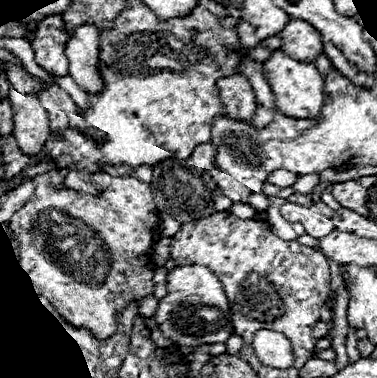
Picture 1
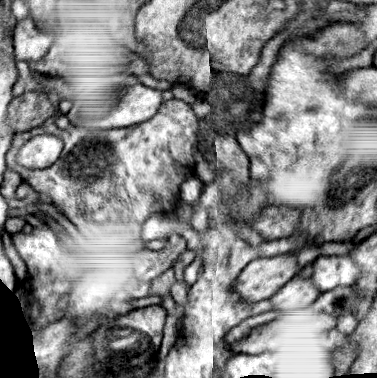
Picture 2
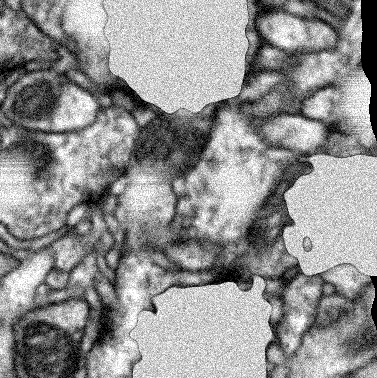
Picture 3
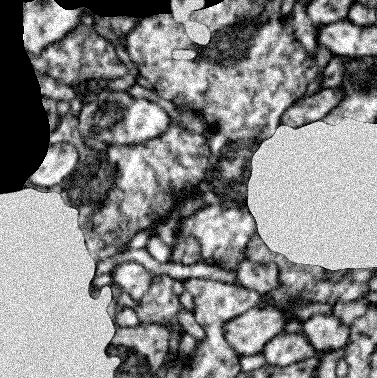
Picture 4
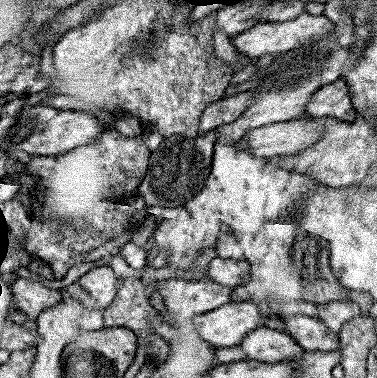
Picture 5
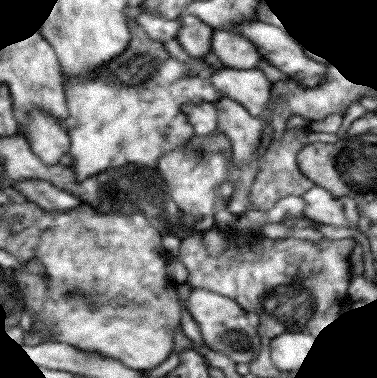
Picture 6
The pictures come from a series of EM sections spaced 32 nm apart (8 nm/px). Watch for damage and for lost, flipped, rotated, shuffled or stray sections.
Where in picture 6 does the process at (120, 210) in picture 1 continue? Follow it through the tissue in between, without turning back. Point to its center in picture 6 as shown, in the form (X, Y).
(115, 292)

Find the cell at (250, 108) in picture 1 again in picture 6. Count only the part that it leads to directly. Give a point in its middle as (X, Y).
(202, 117)

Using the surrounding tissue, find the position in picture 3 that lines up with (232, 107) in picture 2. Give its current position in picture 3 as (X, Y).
(173, 150)

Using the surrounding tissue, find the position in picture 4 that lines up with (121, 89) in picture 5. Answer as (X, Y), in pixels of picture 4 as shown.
(187, 87)

